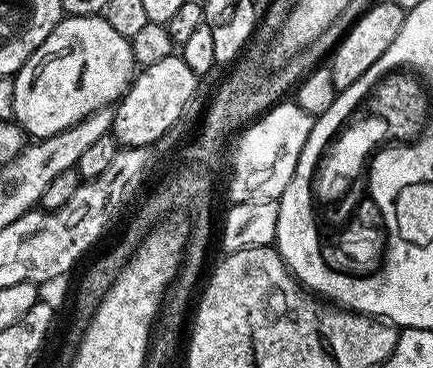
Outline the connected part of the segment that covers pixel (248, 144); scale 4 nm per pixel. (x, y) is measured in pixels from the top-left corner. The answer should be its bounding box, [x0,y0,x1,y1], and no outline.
[228,100,313,203]

